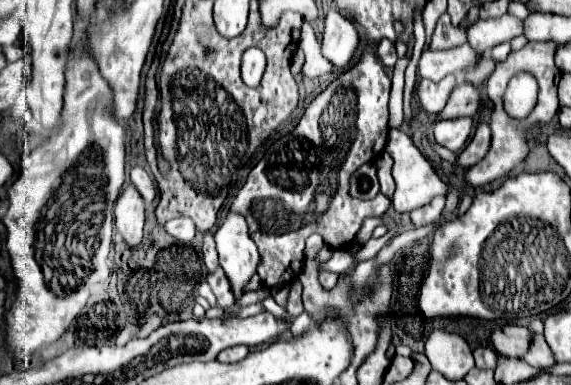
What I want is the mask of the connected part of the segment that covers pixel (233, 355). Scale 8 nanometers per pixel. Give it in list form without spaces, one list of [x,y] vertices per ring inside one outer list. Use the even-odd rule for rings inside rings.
[[[247,345],[229,347],[229,349],[225,349],[225,351],[221,351],[221,353],[219,353],[217,361],[221,361],[221,363],[235,363],[235,361],[245,359],[245,355],[247,355],[247,353],[249,353],[249,347],[247,347]]]

